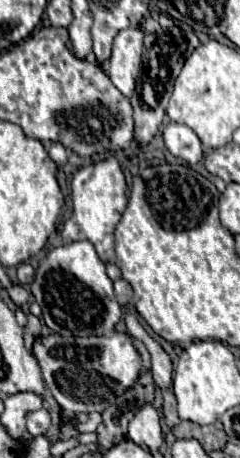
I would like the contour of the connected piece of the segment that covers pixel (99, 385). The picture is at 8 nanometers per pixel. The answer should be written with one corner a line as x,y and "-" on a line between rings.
113,333
111,337
37,337
33,355
41,367
43,379
51,395
61,405
61,421
71,421
79,413
103,411
131,389
141,373
141,353
133,345
129,333

